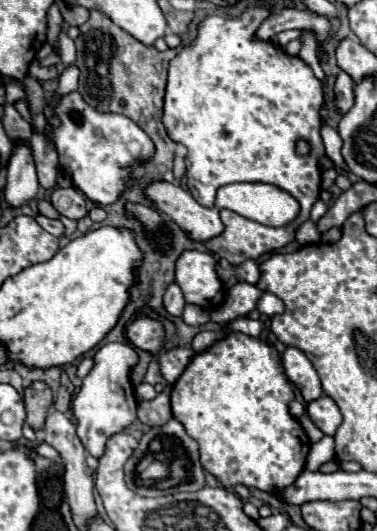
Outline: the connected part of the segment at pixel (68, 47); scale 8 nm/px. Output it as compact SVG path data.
M68 22L60 24L60 36L58 36L58 46L60 46L60 56L62 56L62 64L70 66L74 64L74 56L76 56L76 44L74 40L68 36Z

